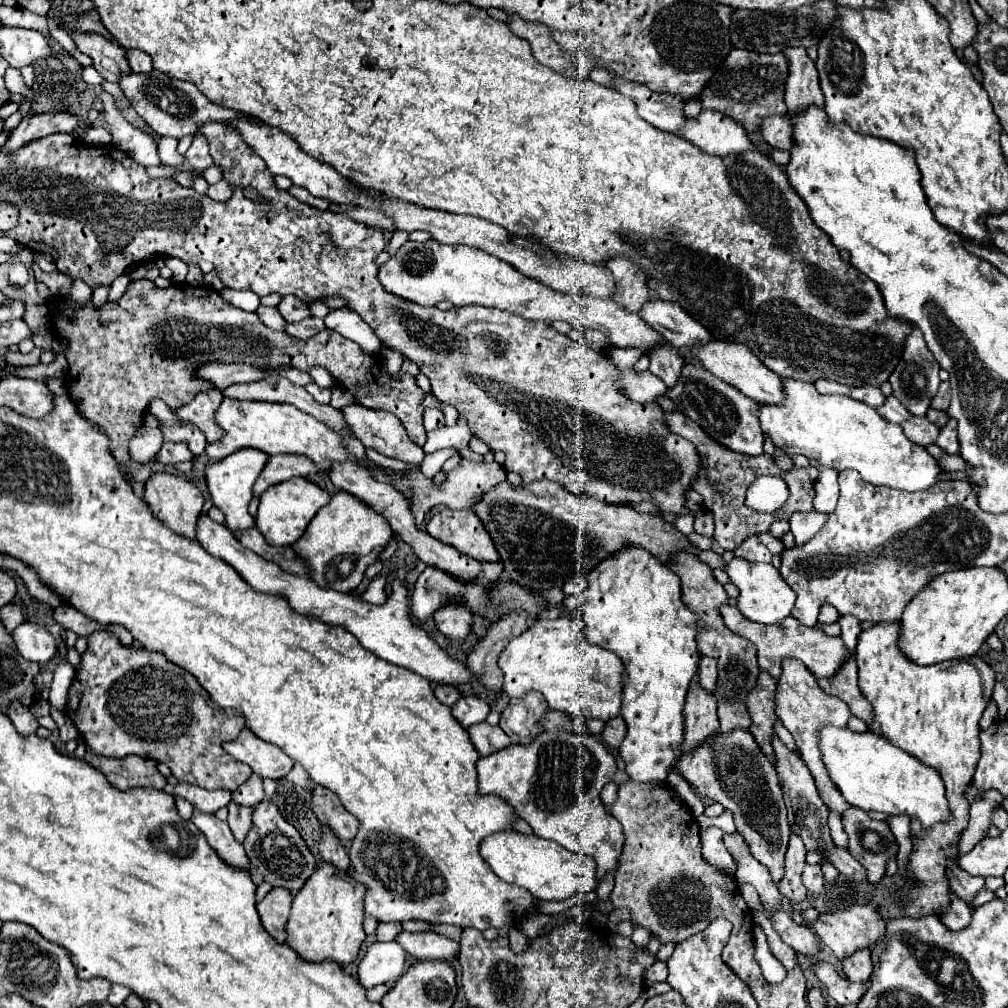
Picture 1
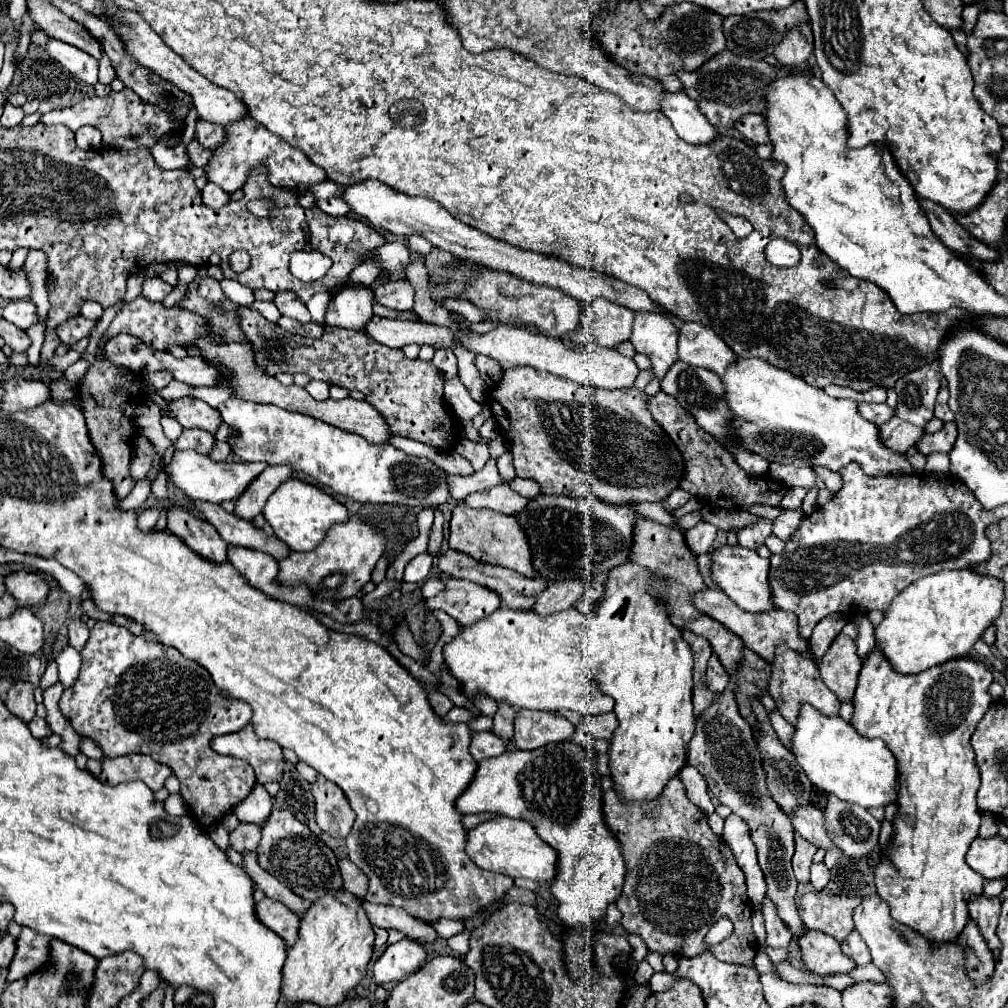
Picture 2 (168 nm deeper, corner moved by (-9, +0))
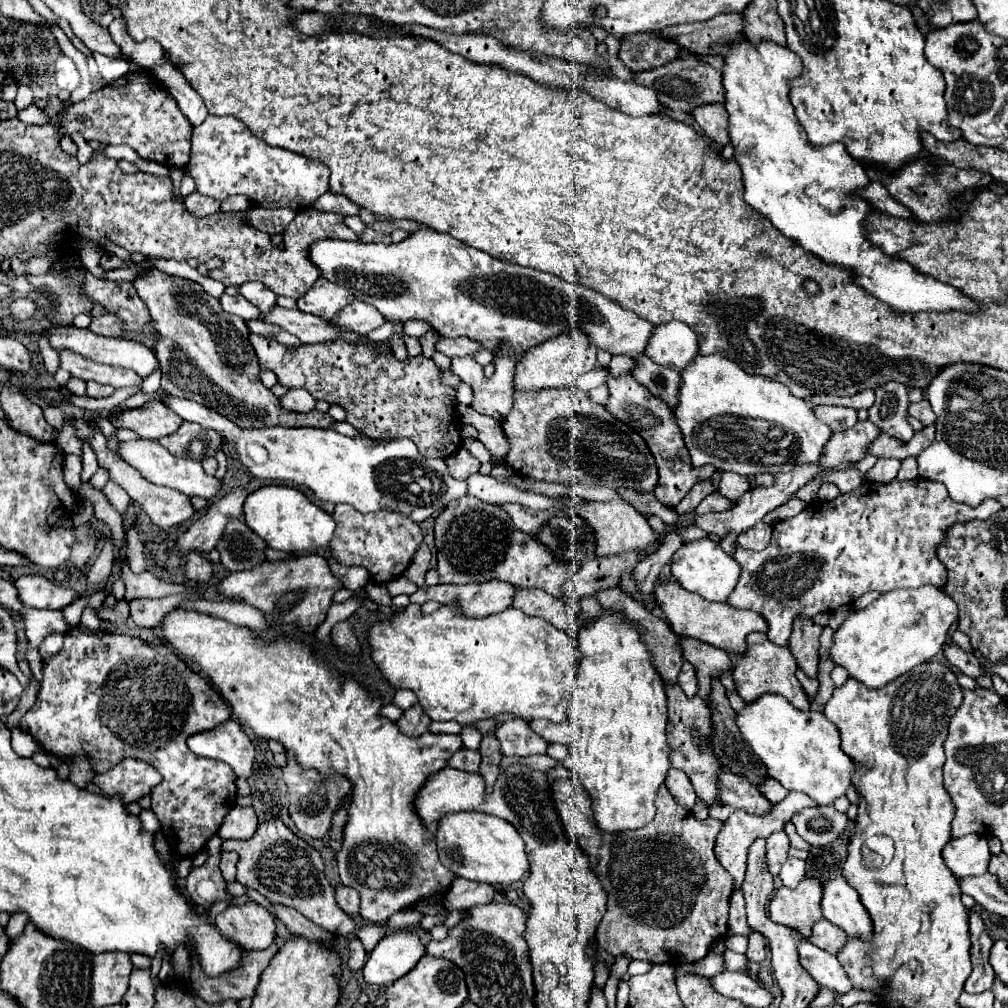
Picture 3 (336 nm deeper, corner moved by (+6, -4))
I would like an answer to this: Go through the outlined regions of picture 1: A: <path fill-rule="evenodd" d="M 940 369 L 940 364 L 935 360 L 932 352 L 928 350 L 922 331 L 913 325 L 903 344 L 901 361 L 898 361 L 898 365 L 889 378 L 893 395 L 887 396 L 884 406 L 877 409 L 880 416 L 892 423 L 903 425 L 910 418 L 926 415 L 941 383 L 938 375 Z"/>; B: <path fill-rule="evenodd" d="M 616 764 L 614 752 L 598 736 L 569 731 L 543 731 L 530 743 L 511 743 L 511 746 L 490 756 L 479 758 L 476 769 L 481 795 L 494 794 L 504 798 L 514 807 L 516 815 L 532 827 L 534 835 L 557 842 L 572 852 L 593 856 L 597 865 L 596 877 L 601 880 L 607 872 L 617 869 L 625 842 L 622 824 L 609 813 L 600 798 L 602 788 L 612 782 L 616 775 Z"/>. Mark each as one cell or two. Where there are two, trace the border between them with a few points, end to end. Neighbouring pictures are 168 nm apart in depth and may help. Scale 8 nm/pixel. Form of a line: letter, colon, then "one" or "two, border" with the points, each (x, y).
A: two, border (893, 395), (904, 404), (915, 415)
B: one

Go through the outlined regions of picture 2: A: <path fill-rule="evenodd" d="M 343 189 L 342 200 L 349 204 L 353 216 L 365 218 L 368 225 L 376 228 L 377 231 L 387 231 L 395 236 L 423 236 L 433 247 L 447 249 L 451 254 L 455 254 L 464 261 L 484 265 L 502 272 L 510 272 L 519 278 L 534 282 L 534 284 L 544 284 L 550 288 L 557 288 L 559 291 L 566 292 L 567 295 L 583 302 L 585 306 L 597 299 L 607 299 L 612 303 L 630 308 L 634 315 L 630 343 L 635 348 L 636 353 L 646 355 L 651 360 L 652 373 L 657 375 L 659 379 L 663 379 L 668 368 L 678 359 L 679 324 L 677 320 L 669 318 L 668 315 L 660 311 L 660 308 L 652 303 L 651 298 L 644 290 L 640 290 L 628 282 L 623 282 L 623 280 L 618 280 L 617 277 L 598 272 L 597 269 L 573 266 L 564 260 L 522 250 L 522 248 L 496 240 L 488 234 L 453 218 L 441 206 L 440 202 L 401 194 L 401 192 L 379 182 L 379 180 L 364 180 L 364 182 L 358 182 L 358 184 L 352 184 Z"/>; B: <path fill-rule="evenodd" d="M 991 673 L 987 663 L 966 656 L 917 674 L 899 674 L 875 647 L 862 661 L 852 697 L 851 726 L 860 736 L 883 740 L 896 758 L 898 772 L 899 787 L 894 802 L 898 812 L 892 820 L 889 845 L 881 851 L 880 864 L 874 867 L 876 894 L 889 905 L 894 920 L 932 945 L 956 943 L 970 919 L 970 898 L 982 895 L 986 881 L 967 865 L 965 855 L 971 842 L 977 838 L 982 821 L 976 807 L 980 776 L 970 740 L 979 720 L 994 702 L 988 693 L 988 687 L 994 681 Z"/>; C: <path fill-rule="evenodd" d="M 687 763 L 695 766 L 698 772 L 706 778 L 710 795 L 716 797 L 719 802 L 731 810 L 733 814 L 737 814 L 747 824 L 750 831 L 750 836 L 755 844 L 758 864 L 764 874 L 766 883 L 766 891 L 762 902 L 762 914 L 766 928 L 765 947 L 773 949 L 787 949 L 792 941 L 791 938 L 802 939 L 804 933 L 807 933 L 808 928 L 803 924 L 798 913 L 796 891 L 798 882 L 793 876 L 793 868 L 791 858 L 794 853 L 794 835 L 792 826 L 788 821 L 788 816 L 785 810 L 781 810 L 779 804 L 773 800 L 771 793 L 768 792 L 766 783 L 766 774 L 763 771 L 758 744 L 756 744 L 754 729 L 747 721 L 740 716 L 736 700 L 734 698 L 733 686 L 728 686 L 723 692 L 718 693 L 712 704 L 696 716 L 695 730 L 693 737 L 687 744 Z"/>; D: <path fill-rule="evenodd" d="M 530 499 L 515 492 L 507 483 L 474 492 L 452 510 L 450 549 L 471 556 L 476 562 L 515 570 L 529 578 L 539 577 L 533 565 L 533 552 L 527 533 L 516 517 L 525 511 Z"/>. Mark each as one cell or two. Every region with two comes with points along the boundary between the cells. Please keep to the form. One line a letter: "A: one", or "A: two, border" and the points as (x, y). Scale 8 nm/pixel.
A: two, border (633, 311), (659, 311), (663, 314)
B: one
C: two, border (764, 899), (775, 908), (775, 913), (792, 936)
D: two, border (464, 500), (471, 507), (486, 507), (502, 513), (515, 515)

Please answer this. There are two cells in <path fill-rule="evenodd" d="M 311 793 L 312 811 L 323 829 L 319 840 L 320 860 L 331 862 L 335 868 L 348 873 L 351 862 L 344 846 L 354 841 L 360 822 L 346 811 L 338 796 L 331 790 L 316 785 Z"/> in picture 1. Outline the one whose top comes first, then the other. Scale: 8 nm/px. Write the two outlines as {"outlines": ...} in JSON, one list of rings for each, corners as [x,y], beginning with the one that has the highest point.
{"outlines":[[[[320,785],[311,790],[312,811],[319,823],[329,825],[342,843],[351,843],[358,835],[359,820],[346,811],[338,796]]],[[[321,823],[323,832],[319,840],[319,855],[321,861],[331,862],[340,871],[350,872],[351,862],[345,844],[339,840],[338,835],[329,825]]]]}

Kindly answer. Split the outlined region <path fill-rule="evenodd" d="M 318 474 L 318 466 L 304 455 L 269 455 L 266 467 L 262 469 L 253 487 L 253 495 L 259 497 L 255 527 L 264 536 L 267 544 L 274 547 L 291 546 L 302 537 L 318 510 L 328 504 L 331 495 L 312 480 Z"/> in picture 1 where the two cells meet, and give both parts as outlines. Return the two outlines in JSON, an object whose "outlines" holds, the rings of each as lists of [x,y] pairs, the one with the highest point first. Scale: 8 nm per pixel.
{"outlines":[[[[280,453],[269,455],[266,467],[262,469],[253,487],[253,495],[260,497],[270,486],[280,484],[295,477],[312,478],[319,474],[319,468],[313,460],[304,455]]],[[[295,477],[270,486],[259,497],[255,527],[267,544],[274,547],[291,546],[297,542],[318,510],[328,504],[331,495],[309,477]]]]}

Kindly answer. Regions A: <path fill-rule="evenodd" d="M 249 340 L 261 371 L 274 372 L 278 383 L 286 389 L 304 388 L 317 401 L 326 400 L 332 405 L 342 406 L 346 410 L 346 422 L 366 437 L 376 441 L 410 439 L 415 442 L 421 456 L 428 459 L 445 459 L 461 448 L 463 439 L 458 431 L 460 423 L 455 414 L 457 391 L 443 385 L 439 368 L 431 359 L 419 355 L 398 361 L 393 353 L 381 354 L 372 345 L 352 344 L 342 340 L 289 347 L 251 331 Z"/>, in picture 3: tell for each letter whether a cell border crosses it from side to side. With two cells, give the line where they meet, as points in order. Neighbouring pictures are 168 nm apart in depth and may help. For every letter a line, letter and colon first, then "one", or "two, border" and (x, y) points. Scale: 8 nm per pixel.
A: one

